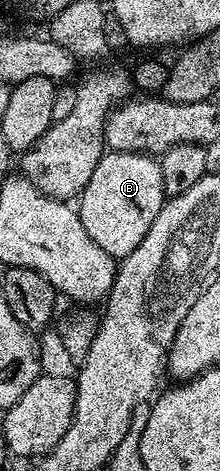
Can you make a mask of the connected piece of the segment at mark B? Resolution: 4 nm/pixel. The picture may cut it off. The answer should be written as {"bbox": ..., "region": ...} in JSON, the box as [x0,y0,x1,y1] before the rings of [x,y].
{"bbox":[77,150,165,261],"region":[[[108,150],[97,161],[89,185],[85,185],[83,194],[78,196],[77,210],[85,233],[105,249],[116,261],[123,260],[141,245],[149,225],[161,213],[165,202],[163,178],[159,159],[149,155],[138,155],[128,151]]]}

